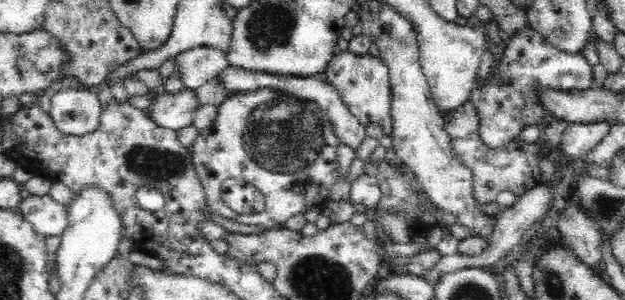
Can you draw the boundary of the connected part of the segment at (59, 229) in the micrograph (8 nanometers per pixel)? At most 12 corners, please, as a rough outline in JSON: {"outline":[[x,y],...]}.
{"outline":[[30,195],[19,207],[34,230],[59,237],[67,206],[50,195]]}

